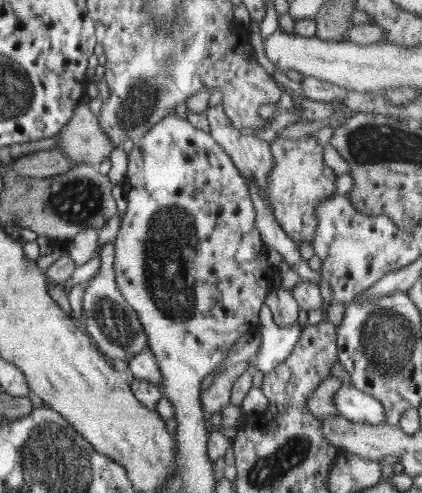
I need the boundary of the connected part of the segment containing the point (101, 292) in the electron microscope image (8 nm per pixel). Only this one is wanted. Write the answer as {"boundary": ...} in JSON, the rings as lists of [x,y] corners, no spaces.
{"boundary":[[[115,242],[104,246],[100,251],[101,265],[98,274],[91,278],[83,295],[82,310],[85,314],[85,330],[91,335],[100,350],[110,359],[120,359],[129,362],[134,354],[141,353],[149,347],[149,334],[139,319],[137,311],[131,307],[118,287],[114,269]]]}

